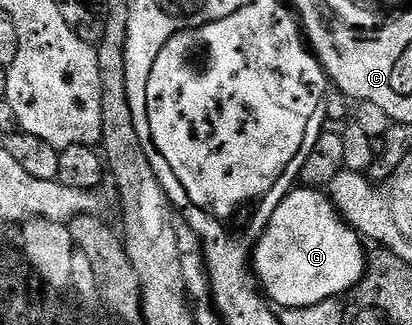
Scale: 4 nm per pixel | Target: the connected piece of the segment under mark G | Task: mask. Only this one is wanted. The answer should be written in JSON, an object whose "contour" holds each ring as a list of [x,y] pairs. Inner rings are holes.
{"contour":[[[296,186],[277,205],[273,217],[263,229],[263,236],[253,252],[253,274],[266,298],[276,308],[317,305],[326,299],[346,296],[354,291],[367,271],[368,252],[363,251],[364,240],[359,232],[343,222],[343,216],[322,190]]]}

